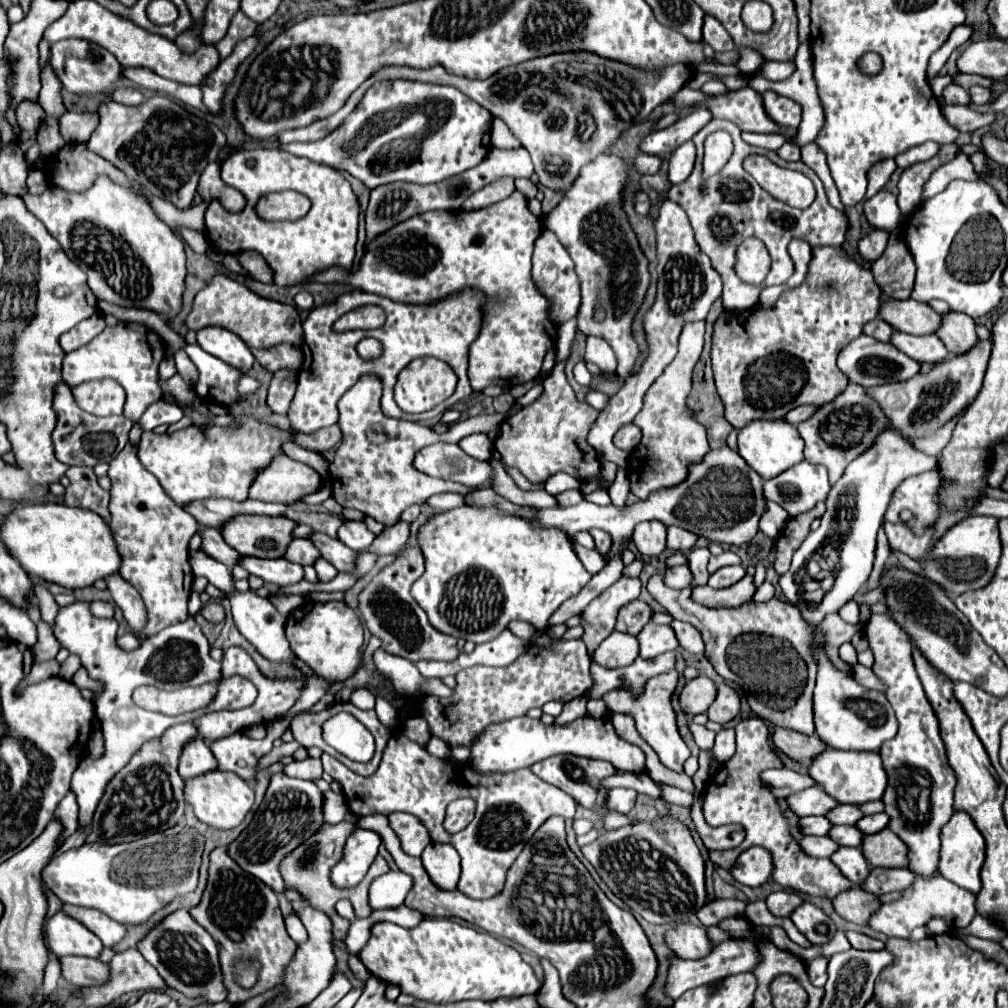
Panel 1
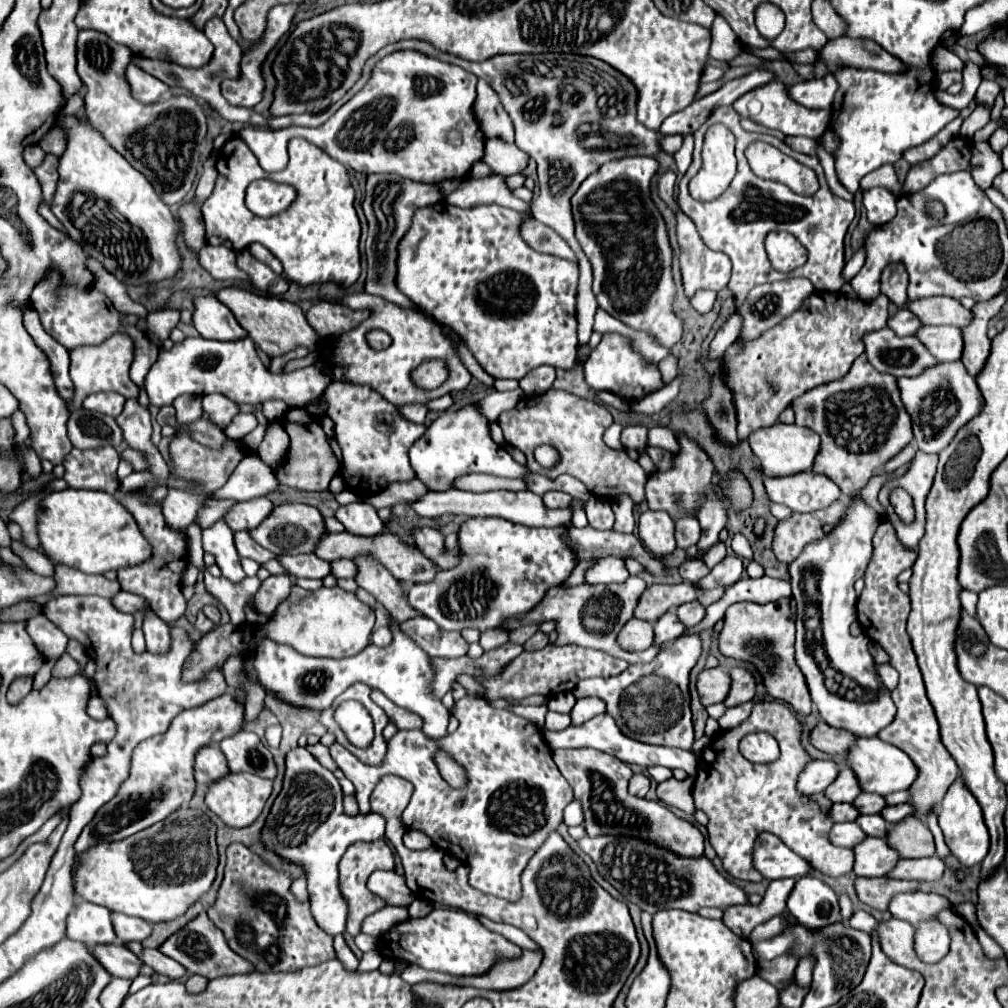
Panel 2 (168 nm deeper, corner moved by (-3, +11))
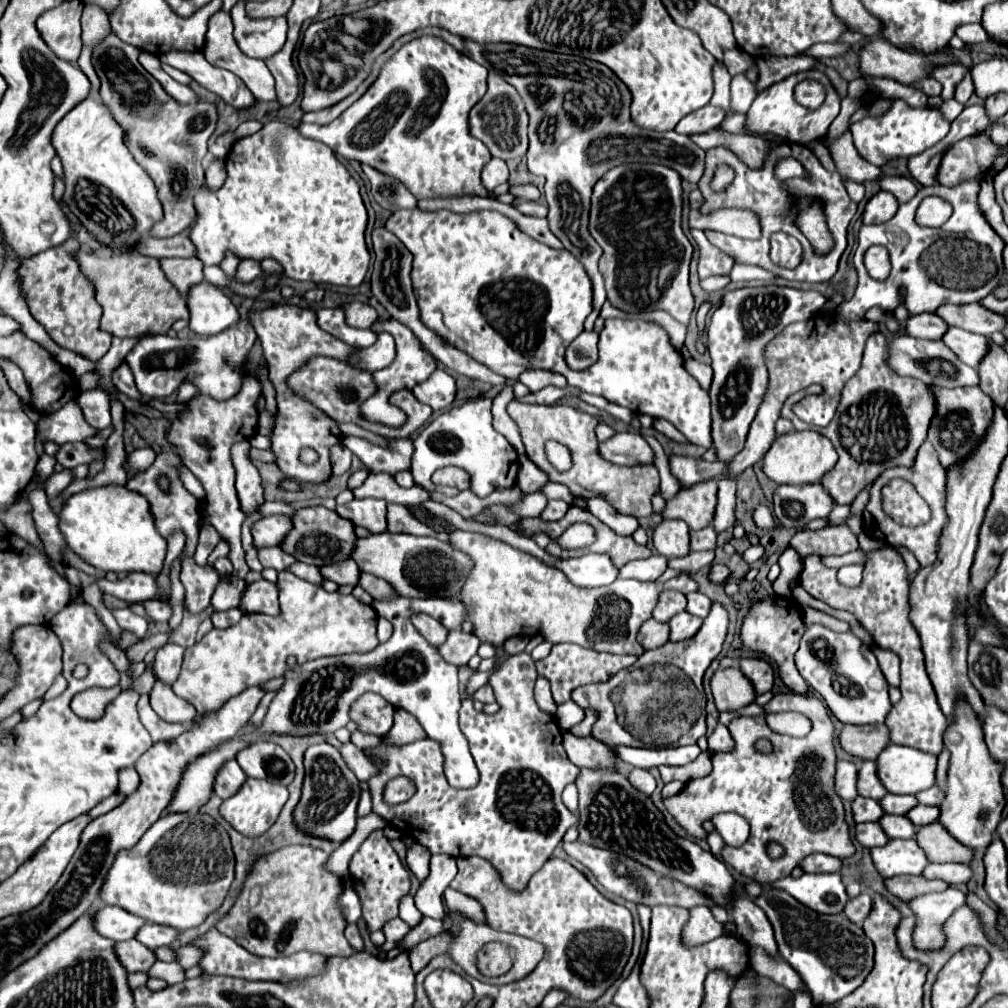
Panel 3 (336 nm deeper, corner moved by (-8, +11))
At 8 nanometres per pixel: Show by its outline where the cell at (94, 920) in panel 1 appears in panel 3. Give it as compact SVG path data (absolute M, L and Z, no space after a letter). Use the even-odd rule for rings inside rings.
M150 924L150 926L144 926L144 930L140 930L136 940L142 942L144 946L156 950L160 946L170 946L178 938L178 934L180 934L180 930L176 930L176 928L160 926L160 924Z

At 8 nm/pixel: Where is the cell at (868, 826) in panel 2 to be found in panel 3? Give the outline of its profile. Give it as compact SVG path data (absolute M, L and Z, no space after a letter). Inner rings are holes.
M886 814L886 818L880 820L880 826L890 838L916 838L916 826L906 816Z

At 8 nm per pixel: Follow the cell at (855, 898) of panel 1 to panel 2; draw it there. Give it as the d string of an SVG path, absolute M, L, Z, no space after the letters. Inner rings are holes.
M857 878L855 880L857 898L875 910L887 910L887 904L895 894L917 890L917 886L919 886L917 882L891 880L891 878Z

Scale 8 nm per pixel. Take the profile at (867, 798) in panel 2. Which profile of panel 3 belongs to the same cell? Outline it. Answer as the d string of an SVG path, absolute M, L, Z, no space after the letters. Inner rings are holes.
M888 794L888 796L884 796L880 800L880 804L884 806L884 810L888 814L906 814L906 812L910 812L918 804L918 800L916 800L916 796L896 796L896 794Z

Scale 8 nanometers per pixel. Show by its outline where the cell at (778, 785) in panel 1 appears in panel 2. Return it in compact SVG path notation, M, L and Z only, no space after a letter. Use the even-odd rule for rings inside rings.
M813 760L797 776L797 790L807 796L823 794L823 790L835 780L837 764L831 760Z

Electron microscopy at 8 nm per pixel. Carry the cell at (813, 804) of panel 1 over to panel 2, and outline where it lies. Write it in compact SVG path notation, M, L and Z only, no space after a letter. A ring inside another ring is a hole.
M841 766L839 776L835 778L831 786L827 786L825 796L831 802L853 802L859 792L861 790L859 790L859 784L855 782L855 774L851 774L851 768Z

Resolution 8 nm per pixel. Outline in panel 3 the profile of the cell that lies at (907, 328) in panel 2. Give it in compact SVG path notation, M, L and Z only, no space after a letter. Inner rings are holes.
M916 314L906 320L906 330L914 338L942 340L942 336L948 330L948 324L936 314Z

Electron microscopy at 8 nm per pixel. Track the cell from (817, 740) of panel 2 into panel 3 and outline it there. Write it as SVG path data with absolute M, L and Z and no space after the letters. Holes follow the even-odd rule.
M886 724L872 726L844 726L840 732L840 744L852 756L862 760L876 760L878 754L888 746L890 732Z

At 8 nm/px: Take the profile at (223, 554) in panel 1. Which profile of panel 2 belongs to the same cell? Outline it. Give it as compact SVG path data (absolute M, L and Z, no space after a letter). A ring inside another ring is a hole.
M245 530L235 532L233 540L235 540L235 548L237 548L237 552L239 552L241 558L251 558L251 560L255 560L259 564L275 558L275 554L271 554L269 550L265 550L263 546L259 546Z

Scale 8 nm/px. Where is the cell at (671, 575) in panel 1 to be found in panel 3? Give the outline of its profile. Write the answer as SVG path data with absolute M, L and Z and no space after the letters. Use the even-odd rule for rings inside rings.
M714 564L714 566L710 568L710 580L712 580L714 584L724 584L730 574L732 574L730 568L724 566L724 564Z

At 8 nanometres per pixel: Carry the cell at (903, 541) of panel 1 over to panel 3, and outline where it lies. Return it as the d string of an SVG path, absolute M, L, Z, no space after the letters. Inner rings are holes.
M884 546L876 552L870 552L868 562L864 566L864 578L862 578L858 588L840 586L836 580L836 570L824 566L822 558L816 554L804 556L802 562L804 562L804 566L800 572L800 586L810 596L826 602L834 610L852 612L856 616L858 624L872 636L872 642L876 648L890 650L900 658L902 700L896 706L892 706L892 710L886 716L886 726L890 728L890 740L894 744L912 746L912 748L918 748L918 750L924 750L924 752L938 756L942 746L944 746L942 734L948 726L948 718L942 714L942 710L936 702L936 694L934 694L932 682L930 682L926 666L924 666L920 636L908 618L910 578L908 578L906 564L904 564L902 556L890 546Z

